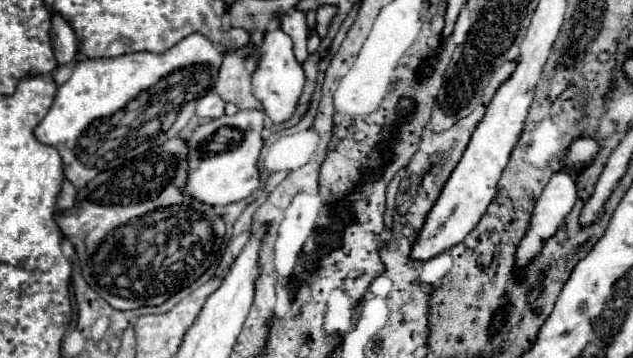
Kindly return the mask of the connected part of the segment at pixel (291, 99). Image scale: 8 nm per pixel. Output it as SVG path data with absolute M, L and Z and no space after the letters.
M279 27L275 31L265 33L265 41L259 47L259 55L261 55L259 65L253 71L253 95L261 101L267 117L275 125L281 125L281 123L289 121L297 109L303 85L305 85L303 67L297 63L297 59L293 55L291 37L287 37L287 33L283 33Z

